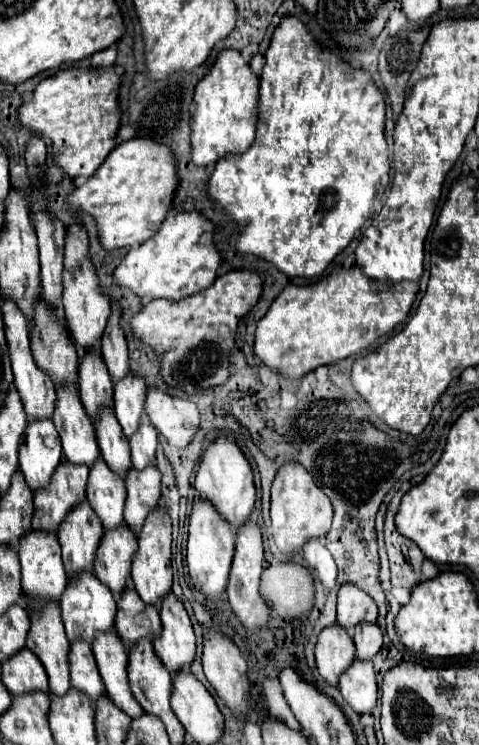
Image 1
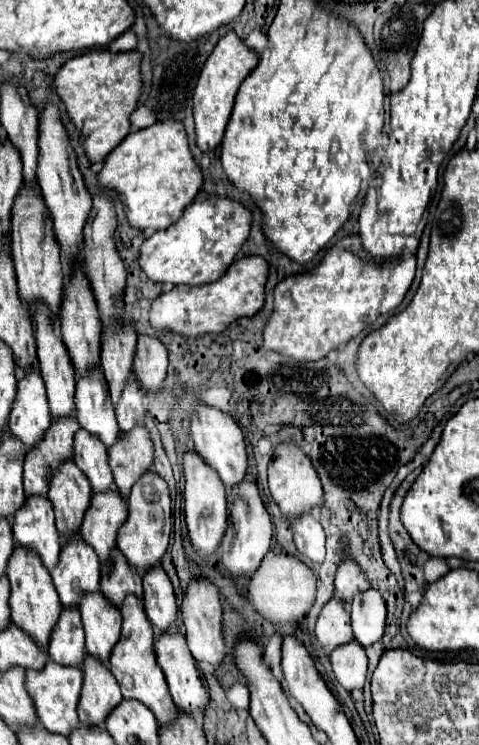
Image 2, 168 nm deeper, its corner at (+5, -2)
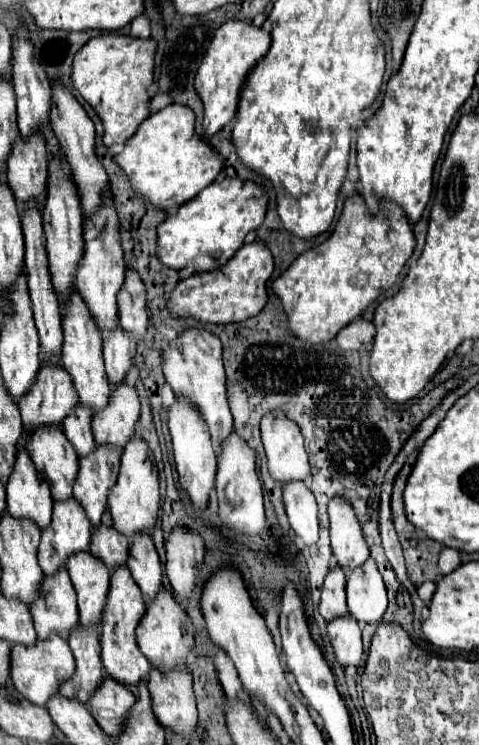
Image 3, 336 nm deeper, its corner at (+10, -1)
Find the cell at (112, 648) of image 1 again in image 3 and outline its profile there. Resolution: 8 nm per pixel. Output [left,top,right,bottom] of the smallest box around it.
[66,552,110,628]

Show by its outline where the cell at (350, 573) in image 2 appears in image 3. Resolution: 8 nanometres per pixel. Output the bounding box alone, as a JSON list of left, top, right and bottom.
[328,496,370,572]

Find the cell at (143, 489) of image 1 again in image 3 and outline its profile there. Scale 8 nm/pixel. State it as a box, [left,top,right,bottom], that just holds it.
[92,382,140,446]

